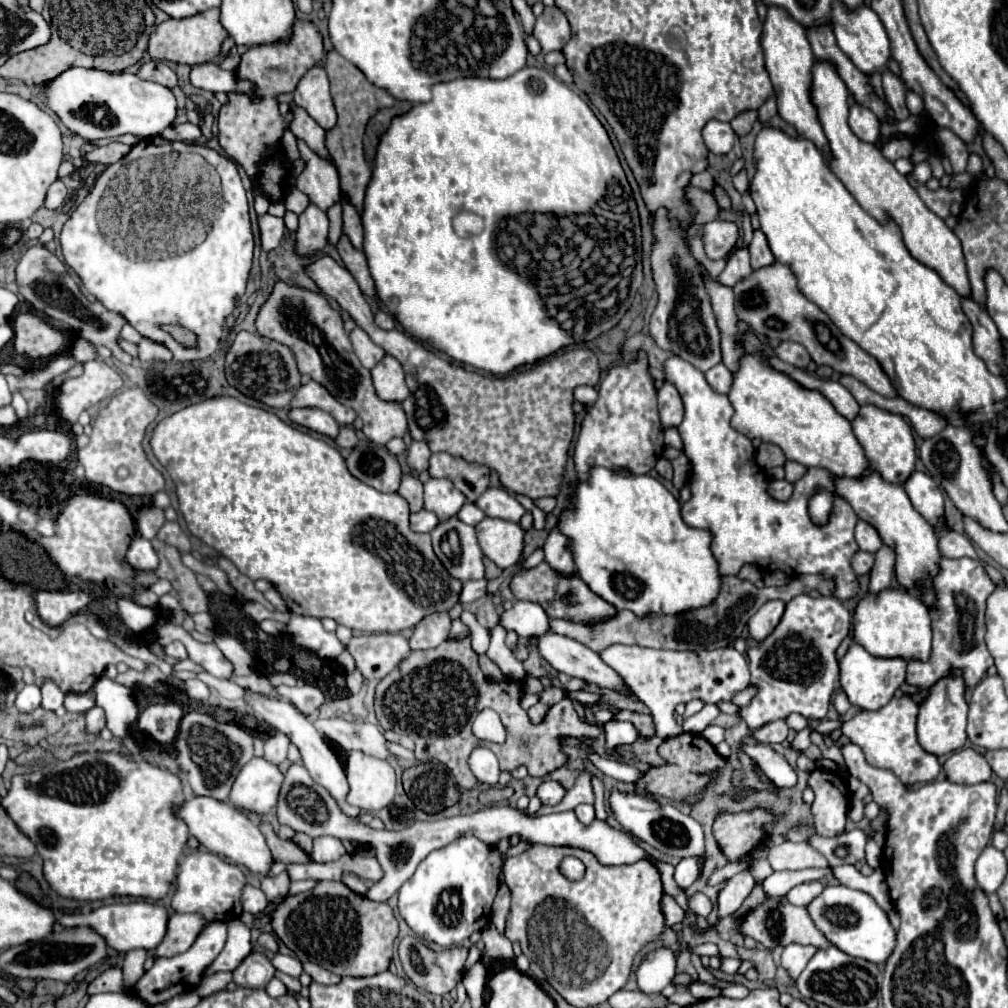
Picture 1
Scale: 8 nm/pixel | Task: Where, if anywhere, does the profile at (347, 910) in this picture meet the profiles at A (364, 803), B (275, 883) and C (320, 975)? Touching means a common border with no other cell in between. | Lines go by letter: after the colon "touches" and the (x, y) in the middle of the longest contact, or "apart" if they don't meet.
A: apart
B: touches (282, 901)
C: touches (322, 967)

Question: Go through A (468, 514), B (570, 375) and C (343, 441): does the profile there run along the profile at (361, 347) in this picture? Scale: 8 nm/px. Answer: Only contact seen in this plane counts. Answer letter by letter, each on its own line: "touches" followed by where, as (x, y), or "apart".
A: apart
B: touches (371, 338)
C: apart

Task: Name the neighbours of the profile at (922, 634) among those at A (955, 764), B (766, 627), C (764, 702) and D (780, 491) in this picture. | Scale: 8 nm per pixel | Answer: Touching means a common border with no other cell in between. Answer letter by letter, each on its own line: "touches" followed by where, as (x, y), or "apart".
A: apart
B: apart
C: touches (850, 624)
D: apart

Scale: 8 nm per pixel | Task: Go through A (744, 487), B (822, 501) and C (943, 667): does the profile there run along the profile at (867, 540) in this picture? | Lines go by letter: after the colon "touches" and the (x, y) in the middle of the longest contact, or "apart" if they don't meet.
A: touches (854, 537)
B: apart
C: apart

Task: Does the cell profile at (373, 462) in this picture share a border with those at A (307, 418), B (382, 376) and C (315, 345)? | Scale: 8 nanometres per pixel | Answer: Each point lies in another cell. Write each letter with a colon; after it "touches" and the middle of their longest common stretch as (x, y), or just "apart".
A: apart
B: apart
C: touches (373, 442)

